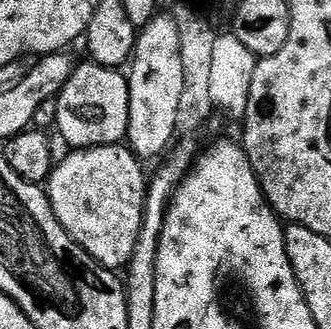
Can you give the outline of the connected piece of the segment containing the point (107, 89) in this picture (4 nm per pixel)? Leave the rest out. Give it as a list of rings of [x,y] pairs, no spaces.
[[[92,60],[77,64],[61,87],[61,93],[55,99],[57,121],[55,130],[61,133],[65,142],[70,142],[73,150],[90,150],[93,146],[116,146],[124,143],[129,136],[129,79],[120,69],[112,66],[100,66]]]

